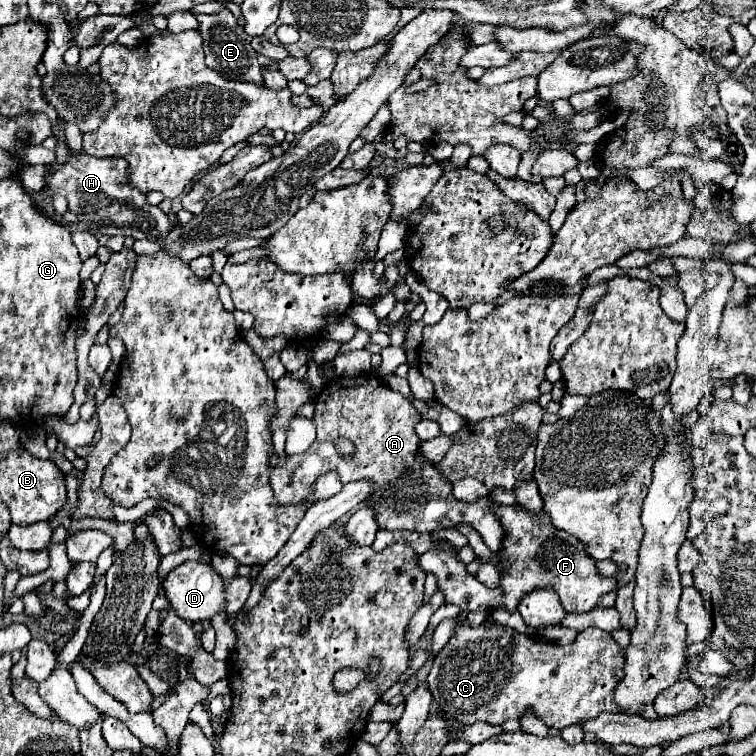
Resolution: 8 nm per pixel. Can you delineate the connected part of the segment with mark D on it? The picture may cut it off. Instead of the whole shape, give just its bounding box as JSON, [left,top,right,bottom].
[161,561,225,621]

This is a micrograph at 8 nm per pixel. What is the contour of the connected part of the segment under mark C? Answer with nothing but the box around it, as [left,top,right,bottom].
[427,621,623,729]

